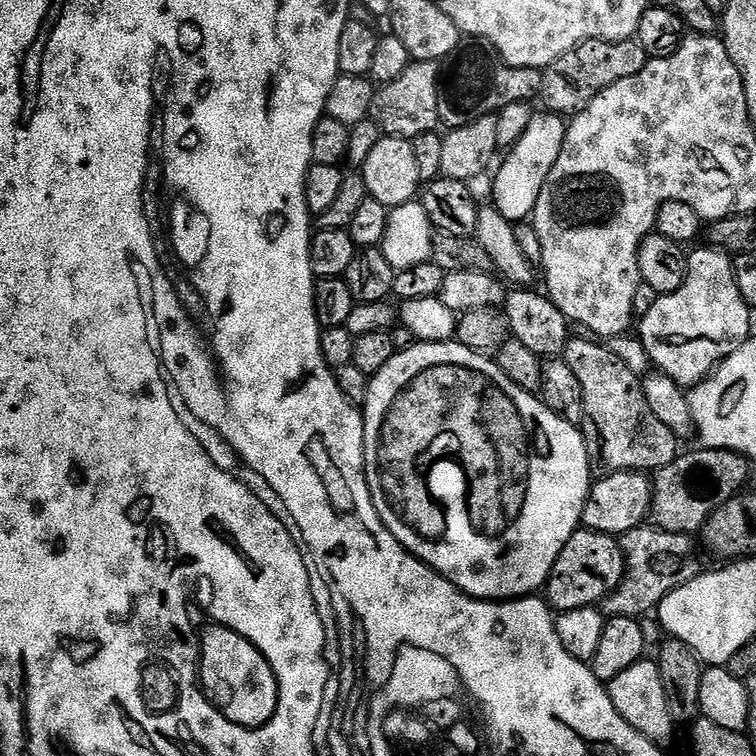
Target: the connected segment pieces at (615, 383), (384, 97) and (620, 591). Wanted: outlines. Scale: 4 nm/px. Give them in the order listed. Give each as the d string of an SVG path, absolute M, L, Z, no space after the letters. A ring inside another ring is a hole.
M569 339L562 359L574 370L578 382L582 382L582 431L589 461L596 466L601 464L608 472L644 472L674 462L678 437L663 422L658 422L654 410L650 410L641 377L622 358L610 354L607 343L587 339Z
M431 60L414 62L395 82L381 84L376 88L370 119L386 136L413 140L418 134L437 131L441 127L438 114L438 90L440 68Z
M641 526L619 537L619 541L624 552L624 577L602 602L605 617L647 617L653 610L659 609L666 594L690 582L702 571L700 556L696 553L697 541L692 536L674 534L655 526Z

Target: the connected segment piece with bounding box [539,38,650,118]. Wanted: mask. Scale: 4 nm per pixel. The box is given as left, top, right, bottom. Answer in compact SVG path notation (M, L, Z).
M635 38L622 42L587 40L543 69L539 99L544 100L543 107L547 111L555 112L557 116L577 116L599 92L606 90L606 86L614 86L614 82L622 82L622 78L634 78L638 70L646 67L649 59L646 50L642 50Z

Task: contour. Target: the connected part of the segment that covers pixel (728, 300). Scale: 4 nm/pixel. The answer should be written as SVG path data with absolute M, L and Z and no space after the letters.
M703 247L697 252L687 253L688 273L678 291L657 296L654 306L650 306L650 314L641 316L638 320L638 338L644 344L649 361L681 386L691 386L706 379L726 357L738 350L740 344L747 342L753 331L753 313L748 304L742 302L742 294L738 294L738 282L734 282L732 256L719 248Z

